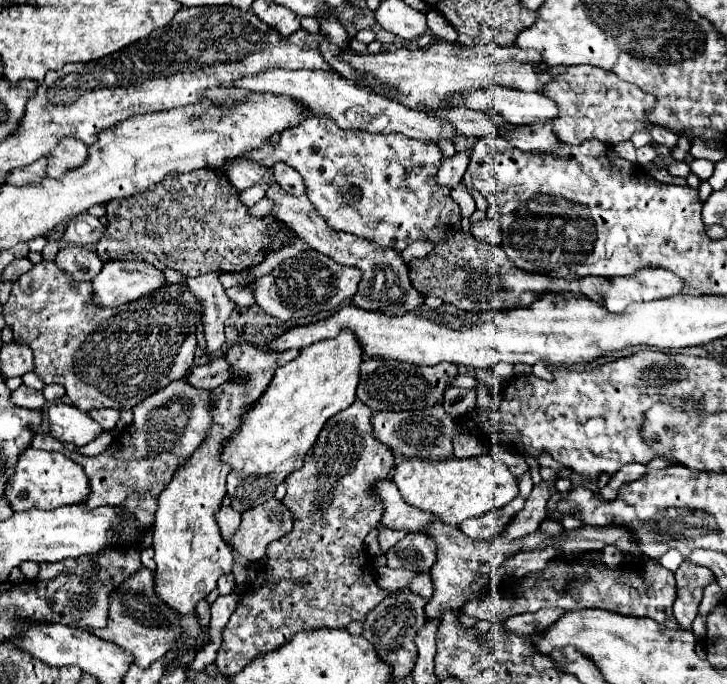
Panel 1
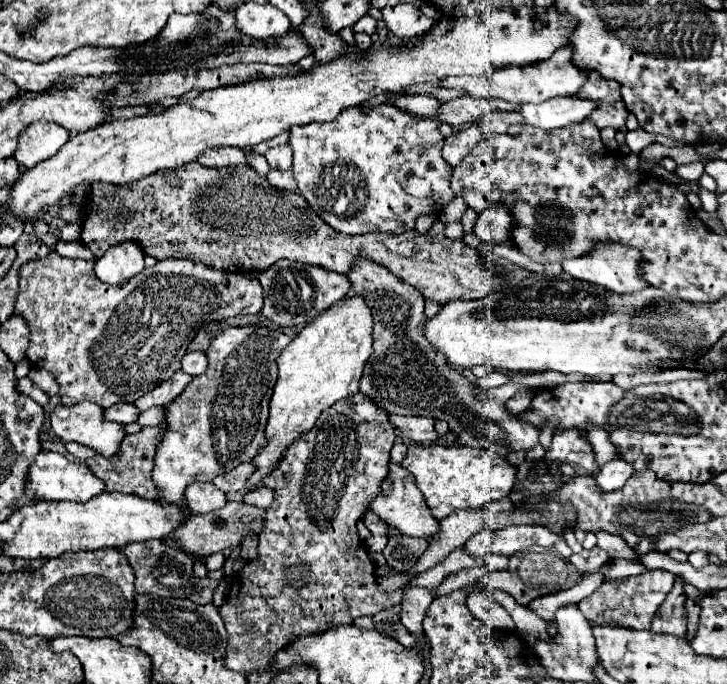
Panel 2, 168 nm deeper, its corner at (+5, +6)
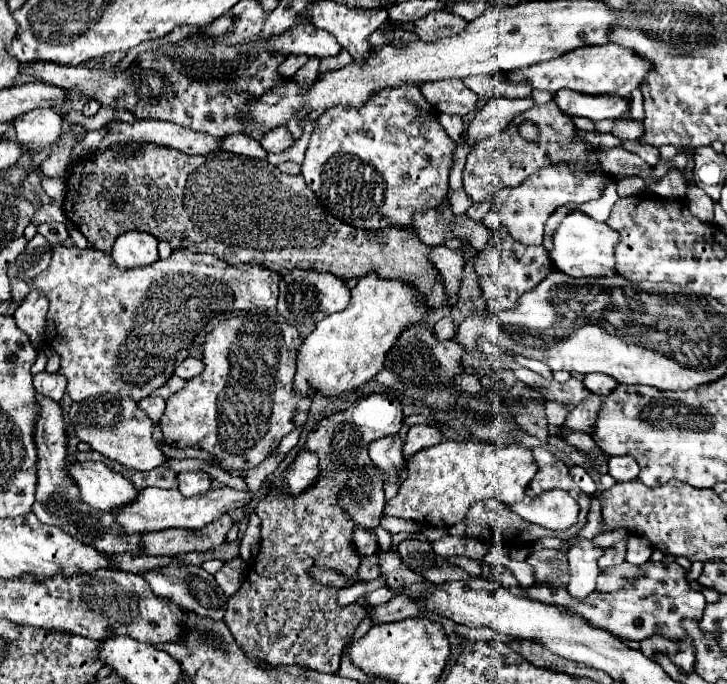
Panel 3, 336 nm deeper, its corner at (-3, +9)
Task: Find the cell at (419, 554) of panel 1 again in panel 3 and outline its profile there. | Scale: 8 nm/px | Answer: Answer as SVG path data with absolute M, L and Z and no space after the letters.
M406 540L396 550L400 552L402 562L428 582L438 584L438 582L468 578L468 574L462 568L452 566L448 564L446 558L434 554L432 546L426 540Z

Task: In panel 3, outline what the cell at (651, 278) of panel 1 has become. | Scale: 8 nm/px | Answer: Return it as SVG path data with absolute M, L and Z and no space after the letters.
M570 210L558 228L552 234L552 250L550 260L552 264L572 276L572 278L584 278L584 276L614 276L614 248L618 244L618 232L614 232L608 224L592 220L588 214L580 210Z

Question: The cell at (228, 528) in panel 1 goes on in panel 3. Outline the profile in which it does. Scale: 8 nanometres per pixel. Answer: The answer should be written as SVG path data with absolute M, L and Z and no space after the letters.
M180 472L178 474L178 490L184 496L194 496L210 490L210 476L206 472Z

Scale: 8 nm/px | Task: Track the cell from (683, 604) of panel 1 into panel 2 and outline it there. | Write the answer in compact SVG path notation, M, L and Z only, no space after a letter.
M676 575L674 589L658 609L654 623L650 627L656 633L670 633L684 637L686 635L686 593L684 593L684 579Z

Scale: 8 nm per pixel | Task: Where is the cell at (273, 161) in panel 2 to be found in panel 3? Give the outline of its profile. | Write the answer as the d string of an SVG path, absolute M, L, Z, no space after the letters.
M282 126L282 128L274 128L274 132L270 130L264 138L262 138L262 148L266 150L266 152L274 152L274 154L280 154L280 152L284 152L286 148L290 148L292 144L294 144L294 138L292 138L292 134Z

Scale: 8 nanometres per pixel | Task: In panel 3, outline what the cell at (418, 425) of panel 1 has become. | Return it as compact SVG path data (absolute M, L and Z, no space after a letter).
M416 424L410 428L406 440L404 440L404 446L402 446L402 454L404 454L404 460L408 460L412 454L428 448L428 446L436 446L442 442L442 434L440 430L428 426L428 424Z

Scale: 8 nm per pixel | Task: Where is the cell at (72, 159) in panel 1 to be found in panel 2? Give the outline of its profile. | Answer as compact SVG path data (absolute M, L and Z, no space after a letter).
M32 123L26 129L26 135L22 135L22 141L18 143L18 151L14 153L14 157L24 167L34 167L34 163L40 163L42 159L56 155L68 139L70 131L66 131L58 123Z

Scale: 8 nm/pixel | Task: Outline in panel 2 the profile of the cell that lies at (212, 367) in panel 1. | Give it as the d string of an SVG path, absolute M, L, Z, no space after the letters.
M178 371L174 377L170 377L166 383L162 383L162 387L156 387L154 391L148 391L146 395L142 395L142 399L138 399L134 405L138 411L146 411L152 405L160 405L166 407L168 403L172 403L182 391L184 387L192 381L192 375Z

